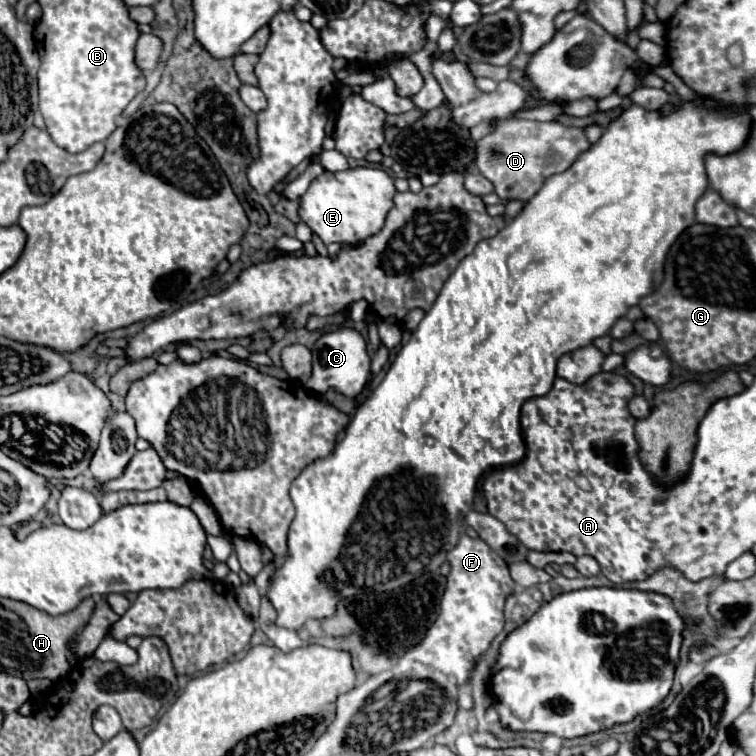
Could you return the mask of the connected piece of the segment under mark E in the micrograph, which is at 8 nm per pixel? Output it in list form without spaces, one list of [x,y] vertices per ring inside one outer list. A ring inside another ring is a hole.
[[[349,167],[345,171],[323,171],[315,177],[309,189],[299,199],[299,217],[309,225],[325,245],[341,243],[355,245],[375,235],[393,205],[395,185],[383,169],[373,167]]]

